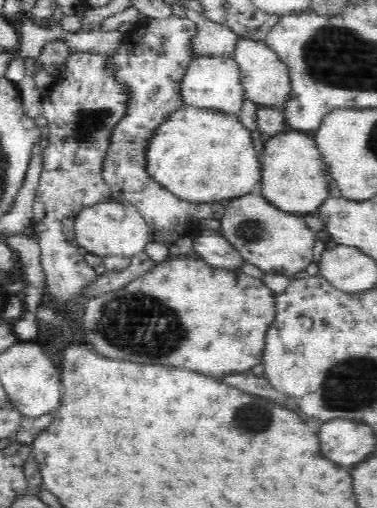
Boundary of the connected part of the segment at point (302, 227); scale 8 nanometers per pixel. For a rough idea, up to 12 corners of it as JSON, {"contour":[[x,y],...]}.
{"contour":[[263,197],[224,203],[219,232],[245,263],[293,277],[315,230]]}

